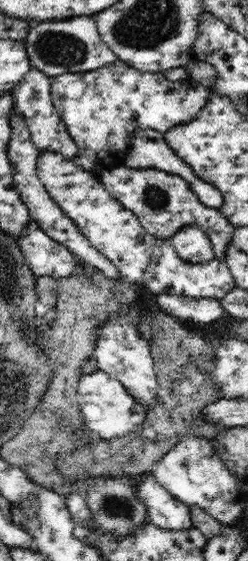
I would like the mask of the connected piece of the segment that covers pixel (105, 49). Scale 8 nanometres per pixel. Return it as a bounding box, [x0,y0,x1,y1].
[22,16,118,77]

